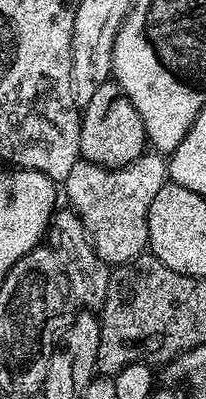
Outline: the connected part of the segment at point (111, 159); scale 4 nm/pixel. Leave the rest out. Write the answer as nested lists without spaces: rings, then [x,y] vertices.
[[[116,81],[99,85],[91,101],[87,101],[87,105],[81,111],[79,149],[84,162],[98,163],[101,167],[111,168],[136,163],[140,155],[146,154],[147,140],[143,117],[139,117],[139,109],[131,105],[131,101]]]

